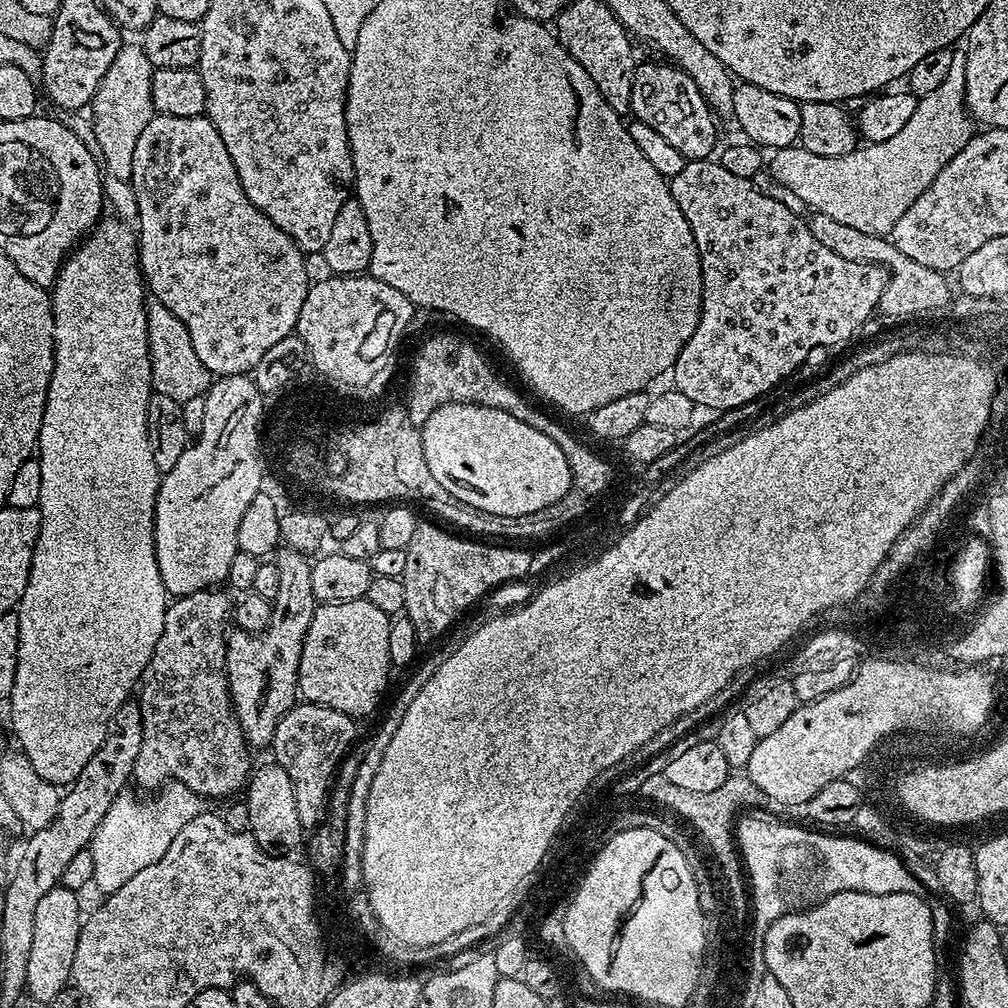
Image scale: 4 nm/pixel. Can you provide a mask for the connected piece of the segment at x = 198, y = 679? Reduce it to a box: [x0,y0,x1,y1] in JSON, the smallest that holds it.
[132,590,254,798]

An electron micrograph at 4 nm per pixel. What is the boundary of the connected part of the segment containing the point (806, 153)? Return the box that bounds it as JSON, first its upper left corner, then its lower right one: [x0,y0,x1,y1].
[770,59,974,236]

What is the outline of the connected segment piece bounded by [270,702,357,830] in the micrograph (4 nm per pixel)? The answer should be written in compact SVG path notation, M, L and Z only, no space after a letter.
M307 702L297 703L278 722L272 735L270 752L273 752L275 763L286 770L290 782L294 786L294 803L298 806L298 822L302 822L305 830L318 827L328 813L328 793L332 790L332 781L336 779L341 760L348 755L356 740L357 721L351 716L342 714L342 710L327 708L321 704Z

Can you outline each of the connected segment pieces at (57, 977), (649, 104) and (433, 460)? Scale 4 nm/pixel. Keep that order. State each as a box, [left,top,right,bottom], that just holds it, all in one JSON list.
[[24,886,82,1006],[630,62,718,161],[421,404,572,516]]

